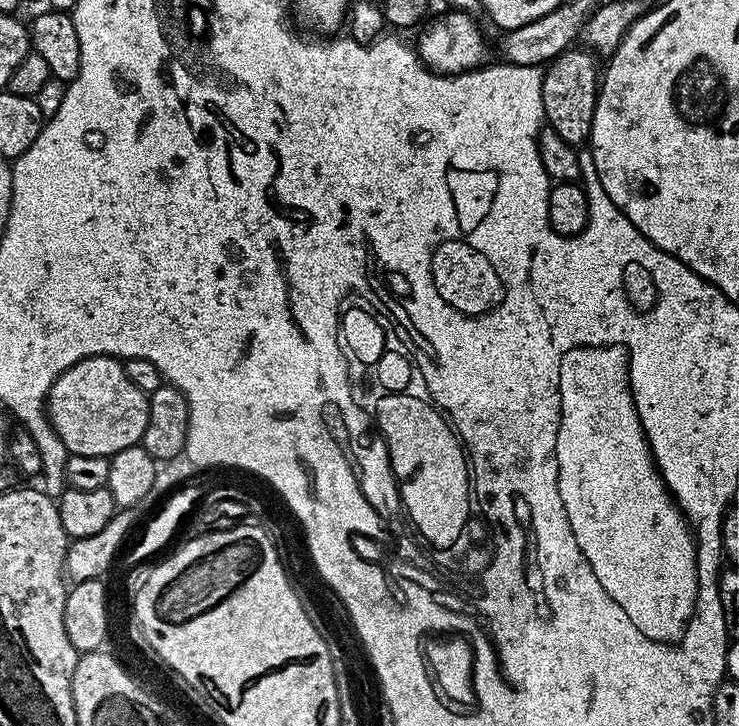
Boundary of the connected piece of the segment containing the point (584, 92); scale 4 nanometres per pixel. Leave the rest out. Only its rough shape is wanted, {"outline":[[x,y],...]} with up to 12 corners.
{"outline":[[573,46],[544,72],[547,125],[572,147],[589,141],[600,72]]}

